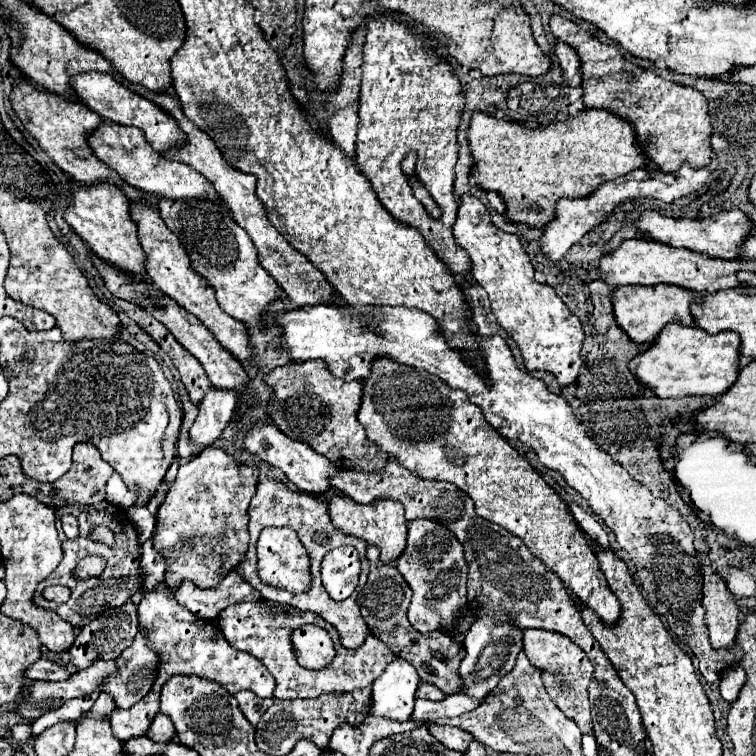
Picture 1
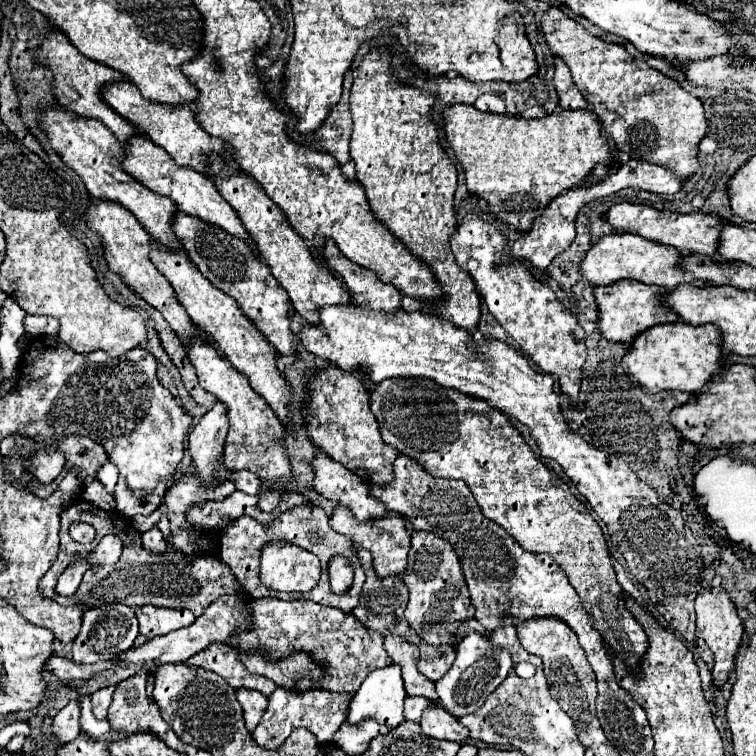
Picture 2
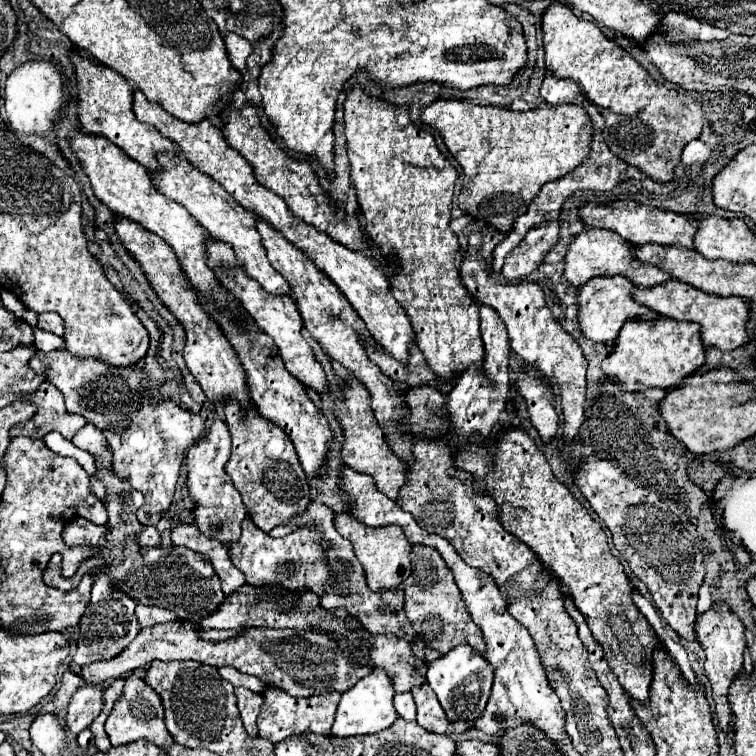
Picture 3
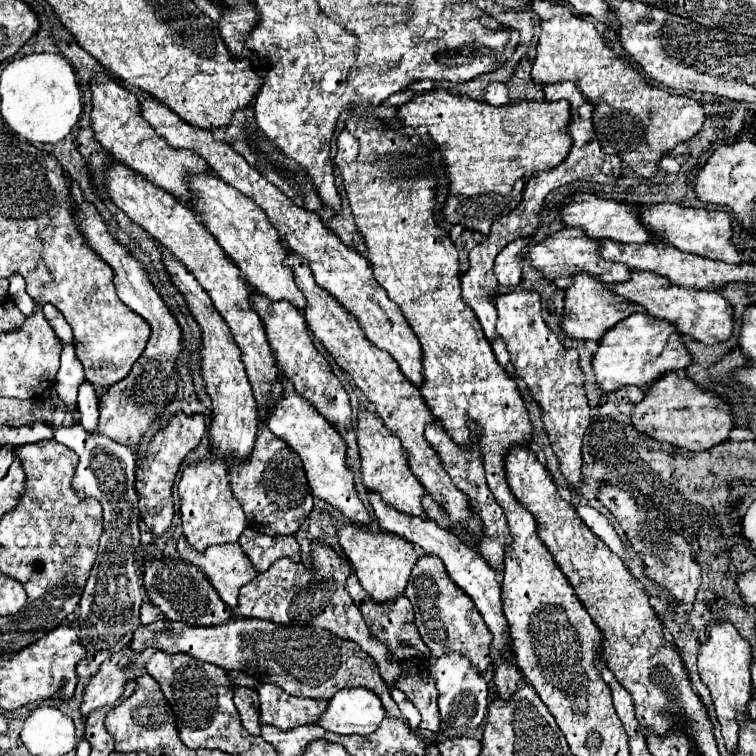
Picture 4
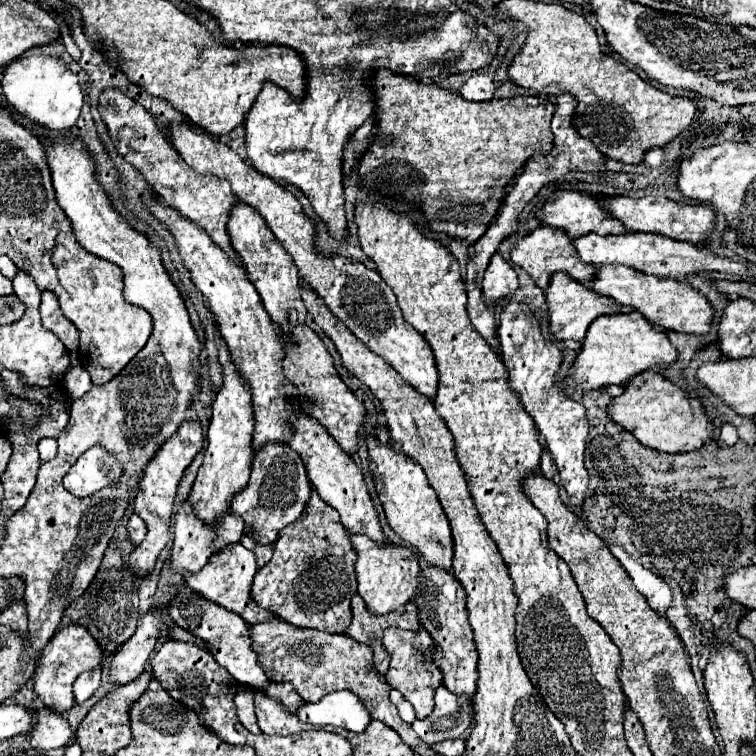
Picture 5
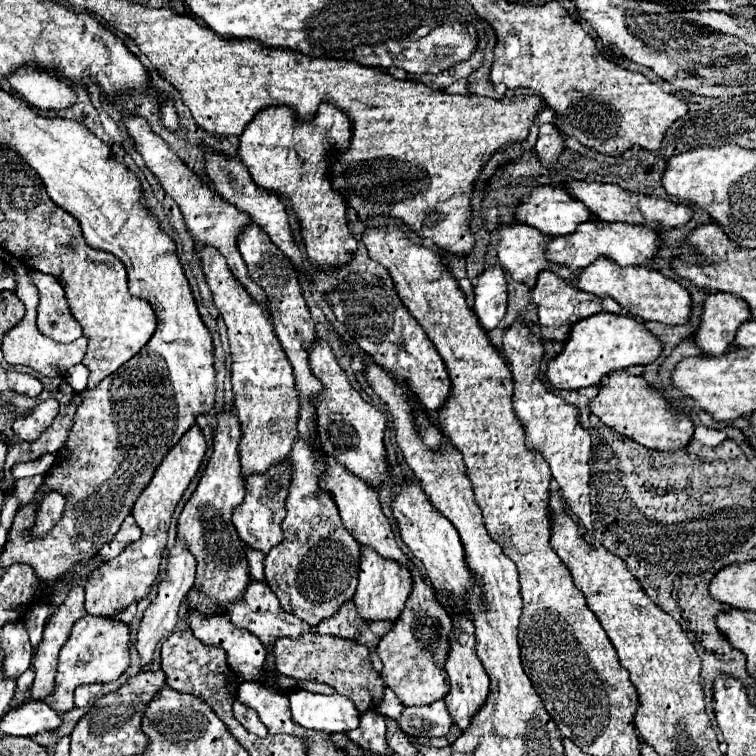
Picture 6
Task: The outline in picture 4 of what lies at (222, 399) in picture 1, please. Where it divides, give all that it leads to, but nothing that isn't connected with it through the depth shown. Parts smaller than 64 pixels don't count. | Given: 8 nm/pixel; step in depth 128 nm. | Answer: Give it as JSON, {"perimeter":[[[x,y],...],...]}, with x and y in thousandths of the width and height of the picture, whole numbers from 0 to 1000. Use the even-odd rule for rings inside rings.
{"perimeter":[[[278,606],[254,614],[241,624],[241,635],[235,643],[241,706],[259,730],[270,730],[275,722],[283,720],[315,717],[317,706],[325,698],[325,683],[307,656],[304,635],[299,627],[302,627],[299,614],[294,608],[278,608]]]}

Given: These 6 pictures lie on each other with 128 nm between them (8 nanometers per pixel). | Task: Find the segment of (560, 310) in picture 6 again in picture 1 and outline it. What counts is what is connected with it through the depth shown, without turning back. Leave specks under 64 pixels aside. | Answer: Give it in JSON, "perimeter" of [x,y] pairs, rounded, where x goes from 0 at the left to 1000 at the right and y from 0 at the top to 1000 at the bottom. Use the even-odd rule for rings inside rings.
{"perimeter":[[[886,376],[817,378],[807,389],[807,399],[812,405],[815,429],[841,455],[862,452],[870,444],[870,439],[886,426],[915,431],[918,421],[913,415],[913,399],[918,399],[918,397],[926,397],[926,392],[921,386],[910,386],[907,381],[894,381],[894,378],[886,378]]]}

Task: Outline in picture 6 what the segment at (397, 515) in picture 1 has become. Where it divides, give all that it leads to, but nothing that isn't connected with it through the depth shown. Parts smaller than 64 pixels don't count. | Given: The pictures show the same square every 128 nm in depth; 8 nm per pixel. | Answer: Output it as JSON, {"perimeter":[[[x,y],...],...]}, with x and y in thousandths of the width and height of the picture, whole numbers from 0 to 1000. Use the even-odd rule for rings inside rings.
{"perimeter":[[[479,725],[476,765],[474,765],[471,786],[466,791],[466,796],[471,802],[471,810],[479,820],[489,820],[489,823],[513,820],[513,823],[521,823],[529,815],[542,780],[545,780],[545,765],[542,765],[542,757],[532,746],[505,738],[492,725]]]}

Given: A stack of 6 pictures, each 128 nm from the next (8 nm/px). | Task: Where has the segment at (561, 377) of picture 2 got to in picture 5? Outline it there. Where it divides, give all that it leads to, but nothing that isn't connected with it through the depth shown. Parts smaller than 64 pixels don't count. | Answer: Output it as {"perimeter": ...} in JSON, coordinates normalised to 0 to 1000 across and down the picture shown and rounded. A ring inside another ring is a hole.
{"perimeter":[[[685,399],[669,402],[659,431],[659,450],[664,458],[664,479],[672,489],[675,513],[685,521],[690,540],[704,550],[712,571],[720,577],[722,593],[733,614],[738,616],[738,627],[743,643],[751,651],[754,667],[770,672],[778,646],[778,624],[772,619],[778,556],[772,548],[775,540],[749,526],[733,505],[733,495],[738,492],[738,484],[743,479],[743,466],[733,452],[722,450],[714,442],[714,429],[706,421],[706,415]]]}

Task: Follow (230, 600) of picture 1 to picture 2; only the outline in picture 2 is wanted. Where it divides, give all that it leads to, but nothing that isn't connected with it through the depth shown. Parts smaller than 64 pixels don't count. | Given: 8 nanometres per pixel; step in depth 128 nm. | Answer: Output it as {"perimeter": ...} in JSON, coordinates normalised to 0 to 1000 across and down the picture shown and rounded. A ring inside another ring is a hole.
{"perimeter":[[[103,664],[93,672],[87,672],[79,683],[79,728],[77,728],[77,738],[69,746],[71,751],[66,751],[56,767],[53,767],[53,783],[61,791],[74,794],[82,802],[106,796],[114,804],[122,804],[127,799],[143,799],[143,796],[159,796],[167,799],[172,804],[180,802],[190,802],[190,799],[201,799],[201,802],[220,802],[220,804],[249,804],[257,810],[257,815],[265,815],[283,794],[288,794],[296,786],[312,786],[317,772],[310,767],[310,759],[304,757],[304,751],[291,743],[283,735],[259,735],[259,738],[243,738],[243,730],[235,728],[220,728],[214,733],[204,733],[198,728],[193,728],[185,717],[185,704],[172,693],[172,688],[161,685],[164,680],[159,677],[146,677],[146,675],[135,675],[130,669],[122,669],[116,664]],[[114,680],[114,690],[122,693],[127,698],[127,712],[119,720],[103,720],[93,712],[90,706],[90,696],[95,690],[106,690]],[[140,706],[153,706],[161,720],[164,720],[164,730],[159,735],[159,741],[148,749],[124,749],[119,751],[111,765],[108,772],[103,778],[101,786],[95,788],[79,788],[74,783],[74,767],[82,759],[82,754],[93,746],[95,733],[108,733],[114,735],[116,730],[122,730],[127,725],[127,720],[140,709]]]}

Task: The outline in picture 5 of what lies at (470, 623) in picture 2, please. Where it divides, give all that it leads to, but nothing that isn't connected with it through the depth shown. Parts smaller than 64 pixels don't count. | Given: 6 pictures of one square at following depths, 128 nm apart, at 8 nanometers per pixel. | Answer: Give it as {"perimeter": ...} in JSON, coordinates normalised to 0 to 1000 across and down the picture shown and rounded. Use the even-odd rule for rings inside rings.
{"perimeter":[[[561,749],[556,757],[556,778],[550,780],[548,796],[553,802],[556,825],[569,836],[571,847],[577,847],[574,873],[577,881],[582,881],[582,886],[587,889],[587,907],[603,921],[627,926],[630,902],[632,902],[632,862],[619,823],[616,783],[611,772],[598,762],[598,757]]]}

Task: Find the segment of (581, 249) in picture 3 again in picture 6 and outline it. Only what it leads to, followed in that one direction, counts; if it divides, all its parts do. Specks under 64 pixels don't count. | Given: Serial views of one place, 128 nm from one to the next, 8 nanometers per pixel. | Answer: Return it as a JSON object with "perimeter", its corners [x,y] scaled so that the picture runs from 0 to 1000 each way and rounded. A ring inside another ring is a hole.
{"perimeter":[[[661,296],[656,302],[656,307],[659,307],[659,325],[656,325],[659,328],[659,336],[656,336],[659,352],[667,354],[677,365],[677,370],[698,376],[698,381],[704,381],[704,376],[709,376],[712,360],[728,357],[728,354],[730,354],[730,360],[741,362],[743,368],[759,370],[759,365],[749,354],[738,354],[738,349],[730,349],[722,344],[720,317],[728,317],[728,312],[720,312],[717,307],[709,307],[706,302],[701,302],[696,296]]]}

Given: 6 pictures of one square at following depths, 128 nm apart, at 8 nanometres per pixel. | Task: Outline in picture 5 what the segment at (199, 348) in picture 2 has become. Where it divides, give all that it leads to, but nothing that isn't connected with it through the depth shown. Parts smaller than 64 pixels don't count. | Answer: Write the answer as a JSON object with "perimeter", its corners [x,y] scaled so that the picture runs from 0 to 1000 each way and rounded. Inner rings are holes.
{"perimeter":[[[354,587],[339,598],[331,638],[317,656],[307,659],[304,675],[323,688],[323,706],[333,709],[341,720],[362,720],[368,704],[399,680],[407,656],[410,638],[394,598],[381,587]]]}

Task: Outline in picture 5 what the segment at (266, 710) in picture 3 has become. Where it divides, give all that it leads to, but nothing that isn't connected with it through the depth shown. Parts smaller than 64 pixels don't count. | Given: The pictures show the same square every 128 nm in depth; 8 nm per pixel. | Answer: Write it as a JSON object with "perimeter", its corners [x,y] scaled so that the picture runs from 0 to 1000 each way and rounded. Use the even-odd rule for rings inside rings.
{"perimeter":[[[360,902],[352,913],[349,913],[354,921],[370,926],[384,942],[392,942],[392,937],[399,931],[399,923],[394,921],[394,915],[386,910],[386,905],[381,902]]]}

